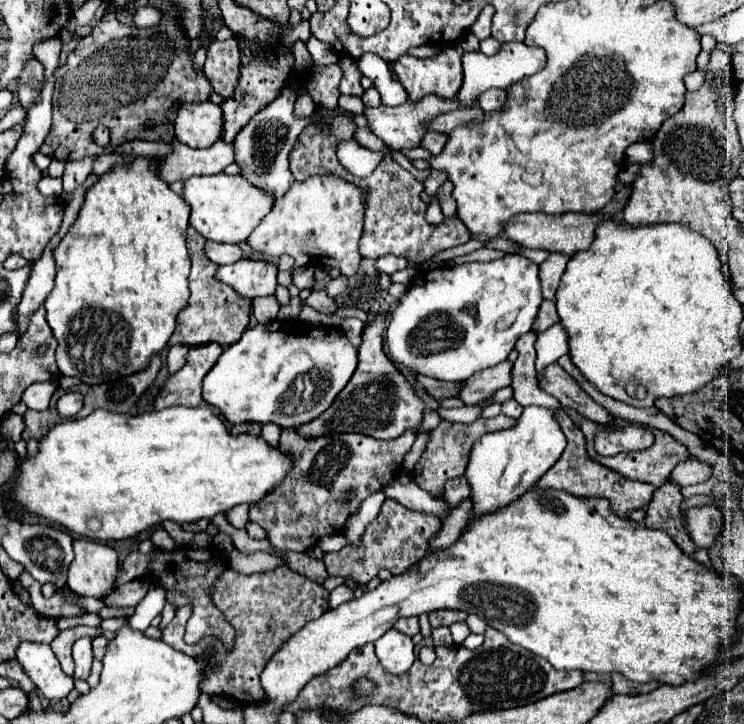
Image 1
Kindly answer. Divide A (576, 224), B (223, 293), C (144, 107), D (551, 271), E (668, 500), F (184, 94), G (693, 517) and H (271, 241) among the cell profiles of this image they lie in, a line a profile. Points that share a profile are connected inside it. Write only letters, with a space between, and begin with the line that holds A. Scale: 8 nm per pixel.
A
B
C F
D
E
G
H

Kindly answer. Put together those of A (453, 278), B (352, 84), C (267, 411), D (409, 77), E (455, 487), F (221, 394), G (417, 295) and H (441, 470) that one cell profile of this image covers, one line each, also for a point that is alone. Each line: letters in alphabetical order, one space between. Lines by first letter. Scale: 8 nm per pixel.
A G
B
C F
D
E
H

